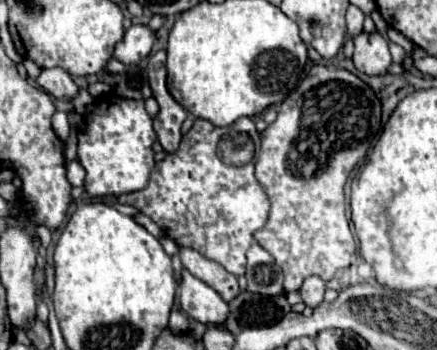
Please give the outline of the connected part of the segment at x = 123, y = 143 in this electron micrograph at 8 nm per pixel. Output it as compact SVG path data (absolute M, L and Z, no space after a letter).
M117 99L95 105L95 109L85 115L85 123L79 131L77 159L87 173L83 185L85 191L91 197L117 197L121 193L143 189L149 181L151 169L155 167L151 149L155 139L153 123L145 111L143 101Z

